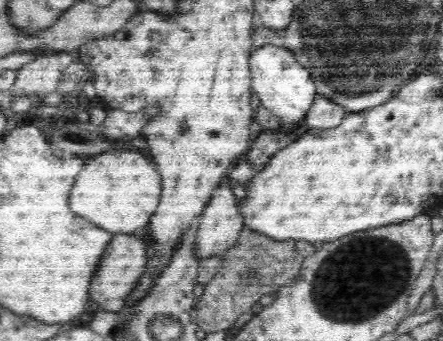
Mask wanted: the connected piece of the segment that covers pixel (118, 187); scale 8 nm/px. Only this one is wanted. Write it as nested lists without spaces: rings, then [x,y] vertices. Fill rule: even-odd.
[[[114,147],[107,152],[101,152],[101,155],[97,154],[97,157],[93,155],[86,158],[87,165],[79,173],[71,189],[71,211],[114,235],[143,232],[157,209],[162,187],[157,165],[143,155],[144,152],[137,153],[132,147],[131,150],[129,147]]]

